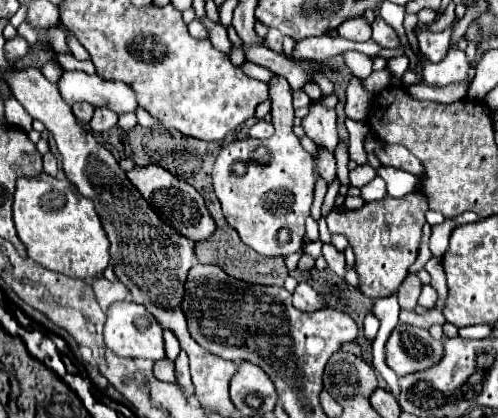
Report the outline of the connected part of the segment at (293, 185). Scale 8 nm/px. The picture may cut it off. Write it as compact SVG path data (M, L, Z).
M273 76L269 82L269 98L275 134L267 140L237 140L227 144L219 152L211 176L223 214L239 232L241 240L263 256L289 256L303 246L305 238L305 220L309 218L315 190L313 156L303 150L299 138L293 134L289 82Z

